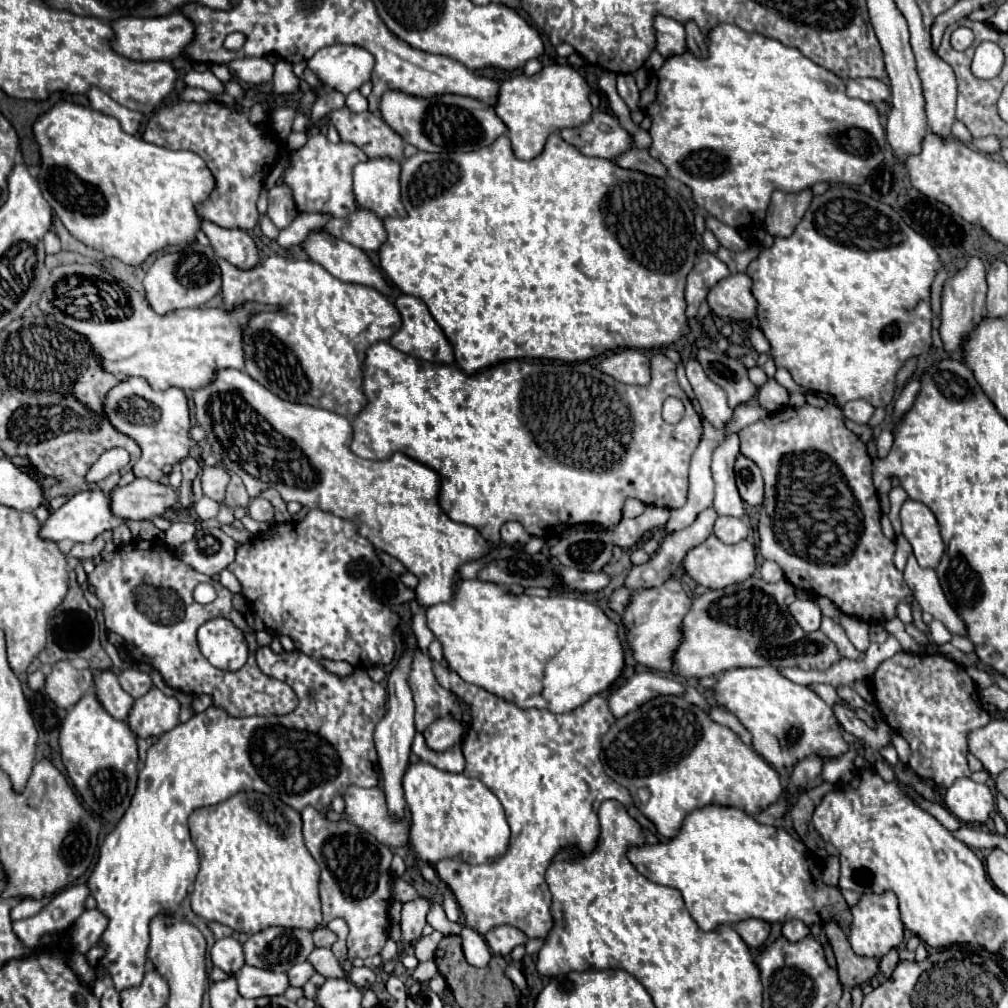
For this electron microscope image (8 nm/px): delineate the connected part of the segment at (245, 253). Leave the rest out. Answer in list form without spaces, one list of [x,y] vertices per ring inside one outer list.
[[[201,219],[201,231],[209,237],[217,257],[227,259],[239,269],[251,269],[253,265],[257,265],[259,251],[249,233],[241,229],[223,229],[207,219]]]

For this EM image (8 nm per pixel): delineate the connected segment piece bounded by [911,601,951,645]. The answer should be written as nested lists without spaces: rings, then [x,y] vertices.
[[[913,601],[913,603],[911,603],[911,607],[913,607],[915,627],[917,627],[917,629],[927,631],[927,633],[929,633],[929,637],[931,637],[937,645],[945,645],[945,643],[949,643],[949,641],[951,641],[951,633],[945,629],[945,635],[943,635],[943,625],[941,625],[939,621],[931,621],[931,623],[923,623],[923,621],[921,621],[921,609],[919,609],[917,601]]]

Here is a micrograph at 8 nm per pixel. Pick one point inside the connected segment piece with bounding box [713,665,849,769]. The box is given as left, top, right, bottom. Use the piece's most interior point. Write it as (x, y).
(787, 721)

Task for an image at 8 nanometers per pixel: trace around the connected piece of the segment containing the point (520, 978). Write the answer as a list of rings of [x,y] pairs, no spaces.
[[[509,965],[509,966],[507,966],[507,969],[506,969],[506,975],[521,990],[526,989],[526,987],[527,987],[526,978],[520,969],[517,969],[517,968]]]

